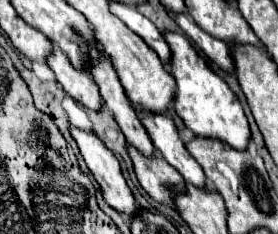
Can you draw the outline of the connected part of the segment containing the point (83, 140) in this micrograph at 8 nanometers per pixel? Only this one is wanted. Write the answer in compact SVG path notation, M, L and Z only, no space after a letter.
M70 125L68 129L70 129L70 135L76 141L94 181L100 185L100 191L102 191L102 197L106 199L106 203L110 207L114 207L116 211L120 211L124 217L132 217L138 211L138 205L122 177L120 163L114 157L114 153L92 131L84 131L74 125Z

